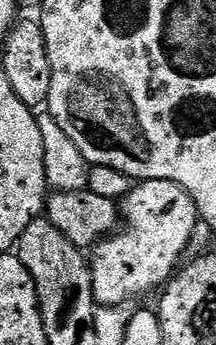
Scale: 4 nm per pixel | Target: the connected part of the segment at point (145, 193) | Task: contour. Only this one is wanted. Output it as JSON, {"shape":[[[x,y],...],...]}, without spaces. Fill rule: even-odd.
{"shape":[[[148,179],[131,188],[121,200],[120,219],[124,224],[121,230],[103,239],[92,251],[90,276],[94,301],[104,307],[121,308],[126,305],[122,303],[132,302],[137,295],[146,295],[153,287],[161,288],[183,262],[182,254],[194,230],[200,227],[192,197],[176,181],[159,179]]]}

